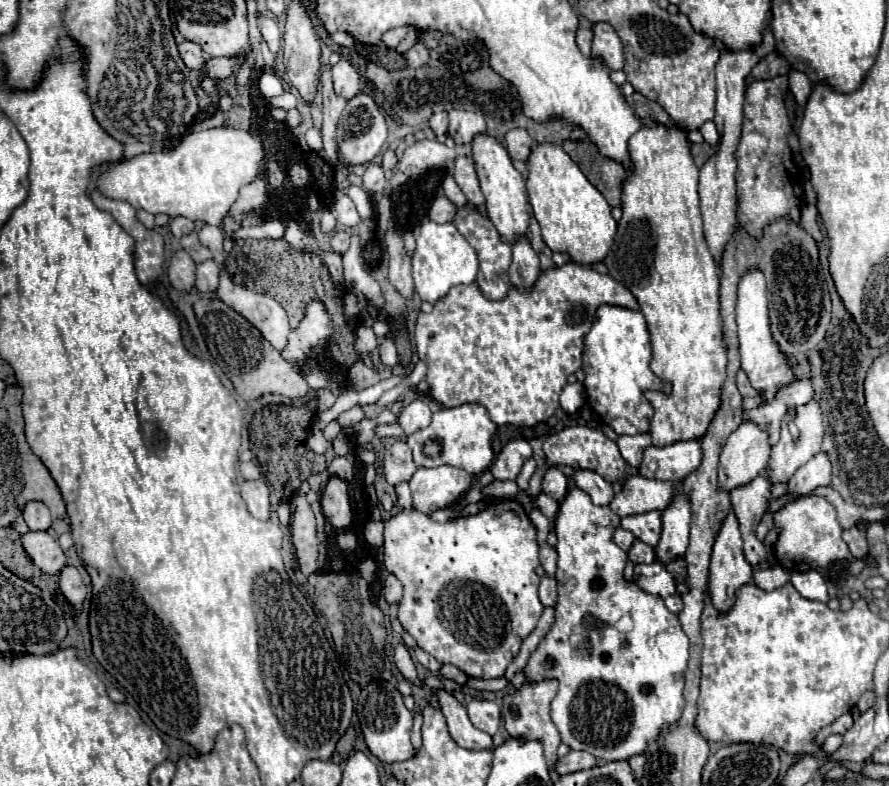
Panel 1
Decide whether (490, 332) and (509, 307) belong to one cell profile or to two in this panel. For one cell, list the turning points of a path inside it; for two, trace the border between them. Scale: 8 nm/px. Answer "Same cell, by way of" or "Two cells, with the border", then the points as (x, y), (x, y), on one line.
Same cell, by way of (486, 329), (488, 321), (509, 335)

